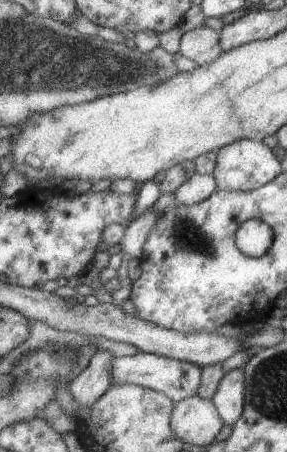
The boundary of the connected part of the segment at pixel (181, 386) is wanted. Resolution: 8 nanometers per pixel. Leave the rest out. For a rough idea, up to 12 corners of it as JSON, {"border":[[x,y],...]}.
{"border":[[155,353],[114,357],[111,384],[139,385],[174,403],[197,394],[196,364]]}

